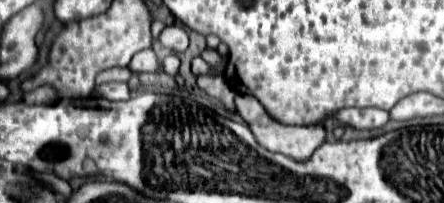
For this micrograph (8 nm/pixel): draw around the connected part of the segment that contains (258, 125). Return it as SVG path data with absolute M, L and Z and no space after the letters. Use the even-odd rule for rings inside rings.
M236 95L236 109L238 115L248 123L250 131L254 133L256 141L264 147L270 149L272 153L282 153L286 157L292 157L294 161L308 161L314 155L314 149L318 149L318 145L322 145L326 141L326 129L322 123L314 123L314 125L284 125L278 123L276 119L272 119L266 109L256 101L256 97L252 95Z

